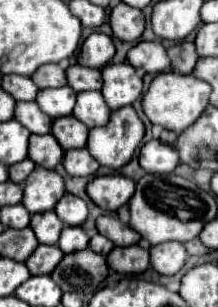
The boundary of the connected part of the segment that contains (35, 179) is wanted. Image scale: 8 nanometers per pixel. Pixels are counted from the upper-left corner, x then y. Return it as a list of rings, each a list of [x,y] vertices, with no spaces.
[[[34,169],[28,179],[22,183],[24,189],[24,207],[28,213],[44,213],[52,211],[58,199],[66,193],[64,191],[64,179],[56,171],[48,169]]]

